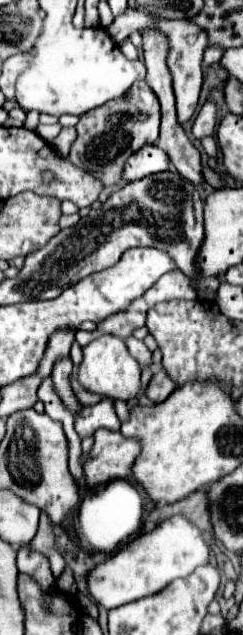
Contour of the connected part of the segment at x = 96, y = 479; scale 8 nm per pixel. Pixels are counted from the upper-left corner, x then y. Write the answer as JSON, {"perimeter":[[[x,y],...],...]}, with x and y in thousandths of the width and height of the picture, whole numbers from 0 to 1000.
{"perimeter":[[[395,679],[387,701],[346,726],[346,761],[387,767],[469,754],[519,754],[568,713],[576,701],[560,691],[519,691],[486,679]]]}

